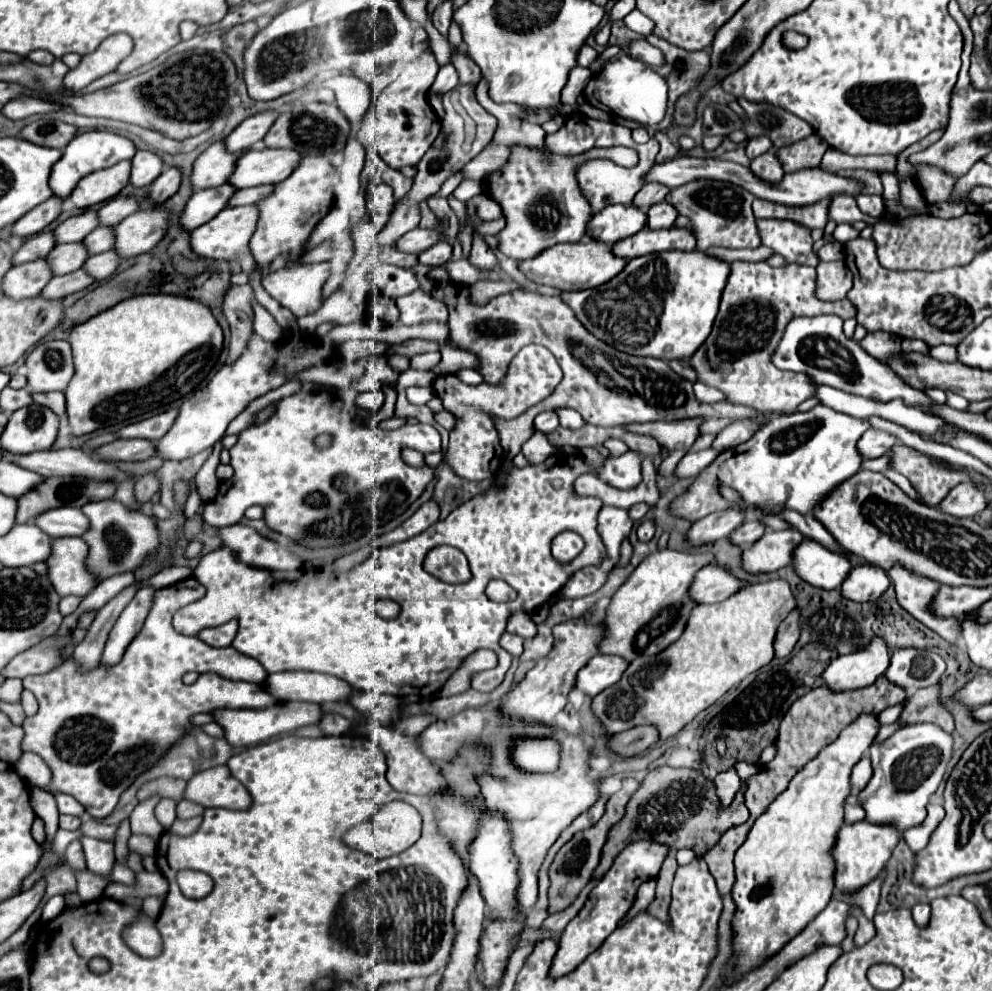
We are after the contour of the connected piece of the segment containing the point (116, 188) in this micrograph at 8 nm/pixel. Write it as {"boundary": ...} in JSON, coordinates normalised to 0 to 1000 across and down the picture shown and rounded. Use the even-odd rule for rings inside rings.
{"boundary":[[[121,162],[115,169],[87,177],[77,187],[71,201],[79,211],[91,211],[95,207],[107,205],[109,201],[115,201],[129,187],[129,181],[131,181],[131,162]]]}

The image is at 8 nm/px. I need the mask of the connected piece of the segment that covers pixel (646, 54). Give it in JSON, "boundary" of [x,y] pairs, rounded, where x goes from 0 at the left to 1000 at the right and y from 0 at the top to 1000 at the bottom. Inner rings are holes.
{"boundary":[[[637,39],[633,43],[633,53],[639,58],[639,60],[645,60],[653,66],[665,66],[665,62],[669,62],[665,49],[657,47],[651,39]]]}

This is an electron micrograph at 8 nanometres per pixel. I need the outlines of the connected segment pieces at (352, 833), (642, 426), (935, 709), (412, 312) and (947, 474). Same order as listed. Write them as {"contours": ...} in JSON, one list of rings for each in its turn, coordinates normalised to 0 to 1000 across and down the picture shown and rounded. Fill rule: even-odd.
{"contours":[[[[393,808],[377,822],[377,828],[367,828],[367,830],[351,837],[345,845],[345,849],[355,857],[363,857],[381,867],[387,867],[387,865],[395,865],[395,863],[407,859],[411,853],[415,853],[423,845],[423,835],[425,835],[425,826],[415,812],[411,812],[407,808]]],[[[690,423],[690,425],[659,425],[659,427],[637,427],[629,429],[629,435],[641,439],[655,439],[669,451],[673,451],[675,459],[669,463],[671,471],[663,473],[663,479],[675,481],[679,477],[681,467],[696,453],[700,443],[704,441],[704,431],[710,423]]],[[[946,691],[933,693],[933,695],[923,695],[923,697],[915,699],[913,711],[911,711],[905,728],[907,728],[907,734],[925,732],[925,730],[940,730],[954,740],[962,738],[960,721],[948,713]]],[[[427,292],[401,300],[399,310],[407,328],[419,328],[427,324],[452,324],[452,310],[448,308],[448,304],[435,300]]],[[[905,447],[897,455],[897,473],[915,481],[931,508],[940,512],[944,512],[960,491],[972,485],[972,477],[964,477],[960,471],[950,473],[938,465],[935,459]]]]}

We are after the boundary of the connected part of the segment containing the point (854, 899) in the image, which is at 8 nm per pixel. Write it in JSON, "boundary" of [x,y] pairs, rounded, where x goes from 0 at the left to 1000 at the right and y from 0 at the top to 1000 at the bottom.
{"boundary":[[[889,883],[883,885],[879,891],[875,891],[873,895],[869,895],[865,901],[861,901],[857,905],[845,903],[845,901],[841,905],[849,907],[849,909],[855,909],[855,911],[863,911],[865,915],[869,915],[871,923],[879,929],[883,923],[883,911],[885,911],[885,905],[887,905],[887,889],[889,889]]]}

